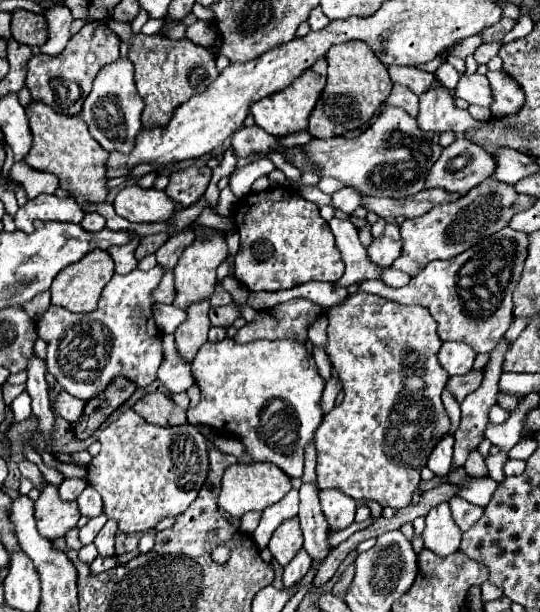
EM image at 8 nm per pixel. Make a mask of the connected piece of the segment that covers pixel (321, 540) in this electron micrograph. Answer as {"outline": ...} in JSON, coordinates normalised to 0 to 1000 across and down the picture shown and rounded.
{"outline":[[[563,789],[556,796],[556,838],[552,838],[556,864],[559,864],[561,895],[581,917],[596,920],[607,904],[607,861],[600,842],[593,835],[593,815],[585,809],[585,796]]]}

